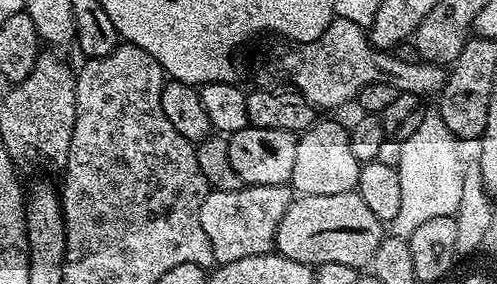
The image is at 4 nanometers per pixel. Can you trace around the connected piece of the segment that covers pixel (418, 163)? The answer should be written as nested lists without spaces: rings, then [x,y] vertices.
[[[424,111],[417,134],[402,143],[401,162],[397,167],[401,182],[401,206],[398,207],[397,216],[389,221],[389,232],[392,236],[409,238],[417,226],[433,218],[454,216],[461,202],[465,164],[459,161],[455,153],[456,141],[438,111]]]

